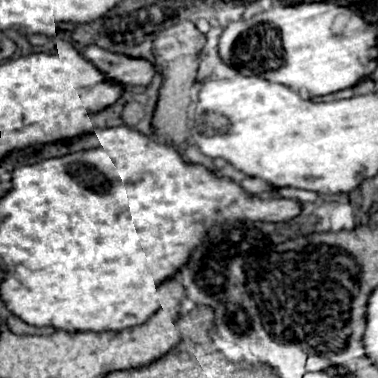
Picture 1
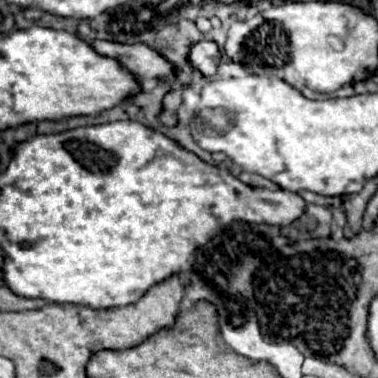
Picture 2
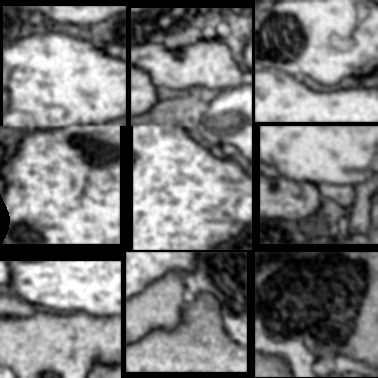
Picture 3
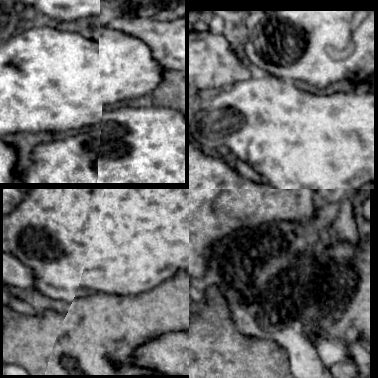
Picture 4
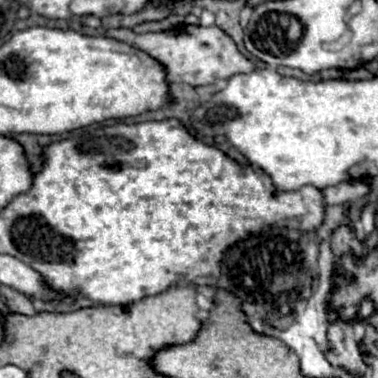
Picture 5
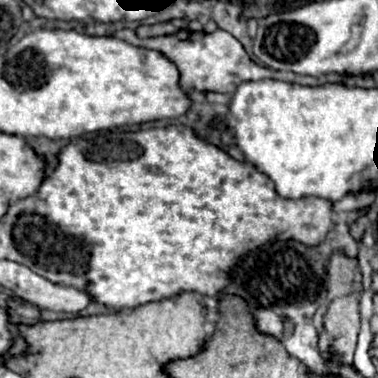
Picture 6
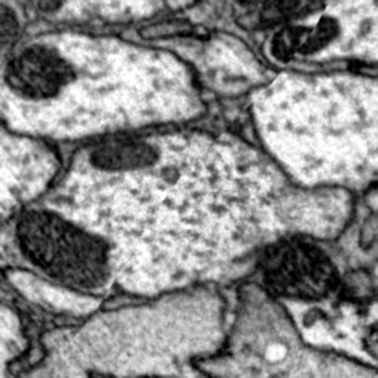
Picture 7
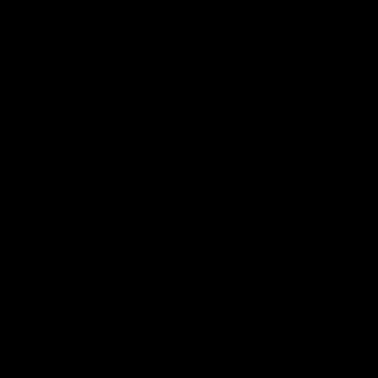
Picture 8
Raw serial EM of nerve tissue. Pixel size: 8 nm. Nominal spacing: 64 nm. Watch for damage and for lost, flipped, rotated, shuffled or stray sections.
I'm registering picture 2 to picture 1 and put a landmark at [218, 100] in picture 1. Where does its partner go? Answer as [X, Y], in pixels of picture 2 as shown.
[216, 98]

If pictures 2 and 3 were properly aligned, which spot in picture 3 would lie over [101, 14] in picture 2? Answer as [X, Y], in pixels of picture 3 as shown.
[103, 20]

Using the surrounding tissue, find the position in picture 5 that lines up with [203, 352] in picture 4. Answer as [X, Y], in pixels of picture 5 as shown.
[206, 357]

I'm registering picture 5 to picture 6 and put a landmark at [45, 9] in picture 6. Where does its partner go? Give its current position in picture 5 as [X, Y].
[40, 6]

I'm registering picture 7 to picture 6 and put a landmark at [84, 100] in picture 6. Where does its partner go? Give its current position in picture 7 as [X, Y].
[88, 102]

